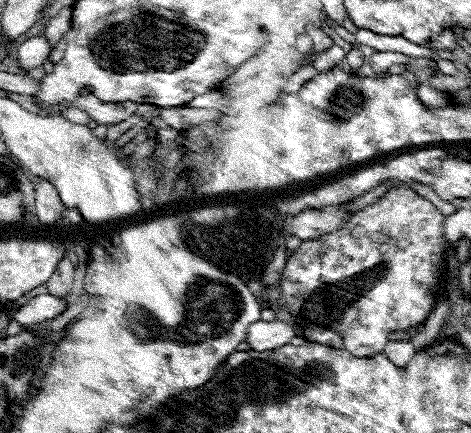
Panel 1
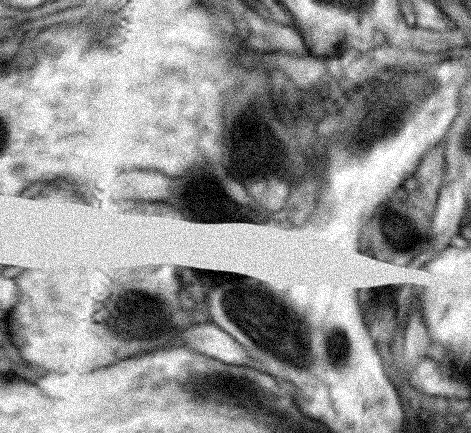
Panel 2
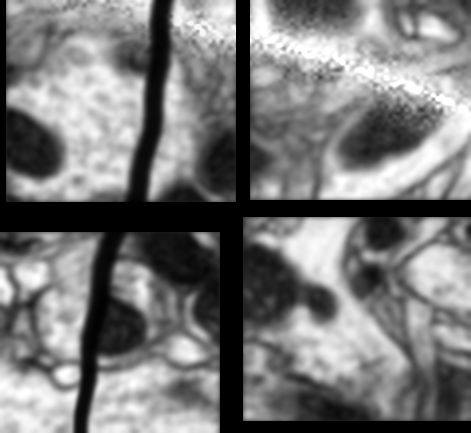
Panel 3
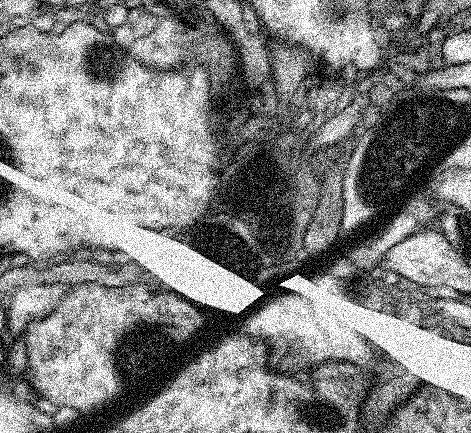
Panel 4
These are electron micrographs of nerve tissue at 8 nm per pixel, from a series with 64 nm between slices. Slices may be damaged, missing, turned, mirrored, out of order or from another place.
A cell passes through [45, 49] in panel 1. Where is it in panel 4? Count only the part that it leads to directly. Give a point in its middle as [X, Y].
[464, 48]

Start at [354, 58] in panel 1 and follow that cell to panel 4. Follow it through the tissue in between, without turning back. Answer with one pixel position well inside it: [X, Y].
[115, 16]

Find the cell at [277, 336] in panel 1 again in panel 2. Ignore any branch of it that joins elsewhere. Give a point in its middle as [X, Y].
[215, 342]

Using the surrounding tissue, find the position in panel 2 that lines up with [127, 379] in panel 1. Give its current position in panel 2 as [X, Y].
[354, 420]

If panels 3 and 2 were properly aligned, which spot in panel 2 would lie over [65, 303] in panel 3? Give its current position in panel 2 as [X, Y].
[38, 318]

